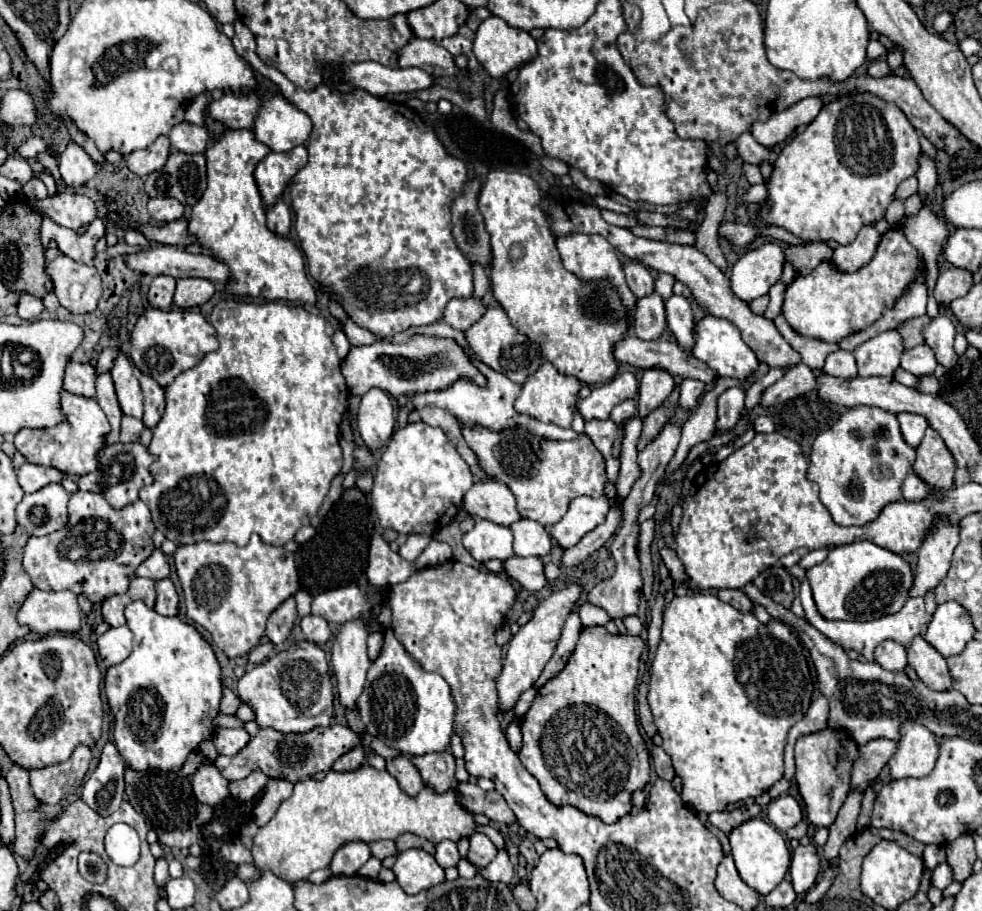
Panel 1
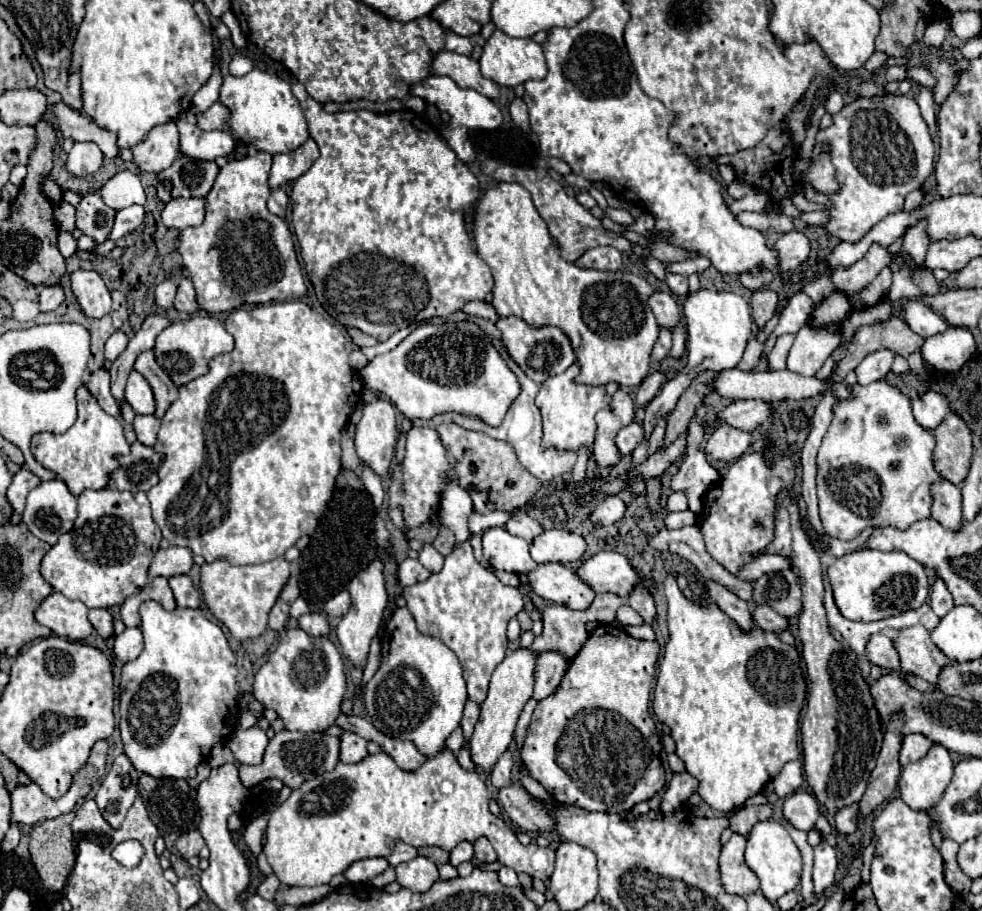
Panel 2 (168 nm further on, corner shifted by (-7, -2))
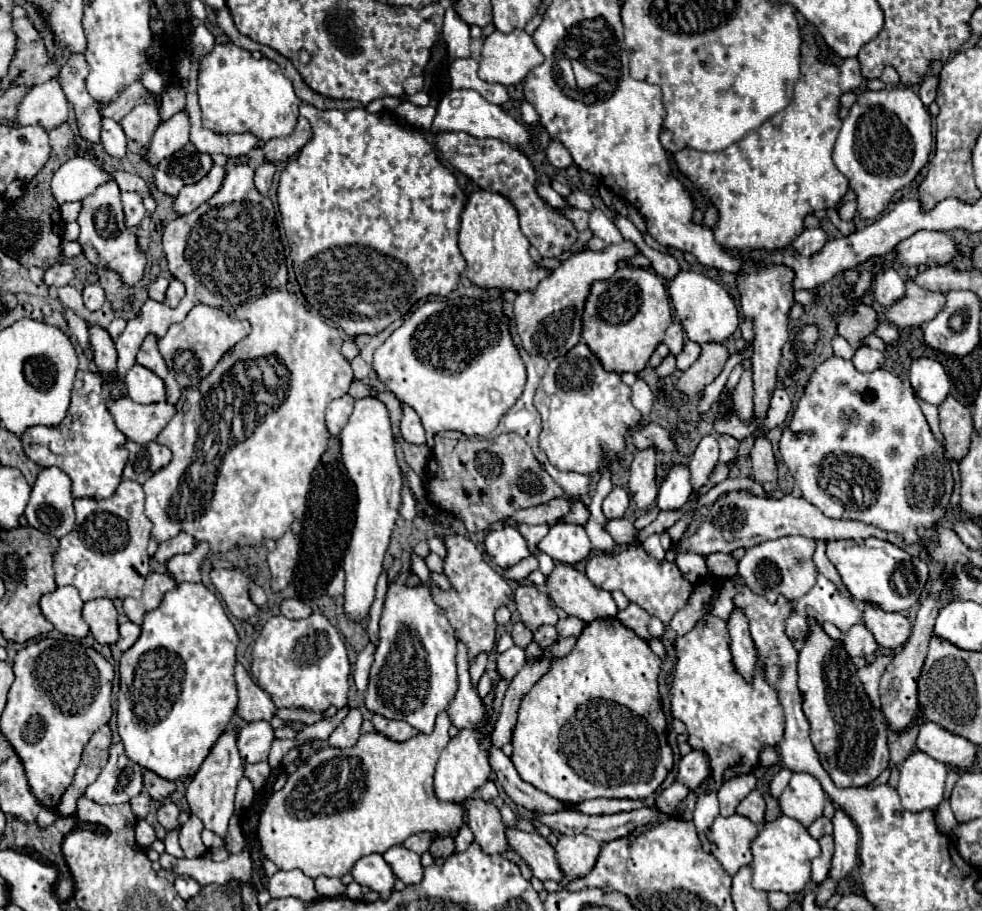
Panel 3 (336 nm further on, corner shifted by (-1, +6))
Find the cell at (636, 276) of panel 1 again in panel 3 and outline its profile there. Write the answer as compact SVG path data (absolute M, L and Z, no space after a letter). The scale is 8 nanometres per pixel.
M673 320L673 324L665 330L665 344L669 346L669 350L671 350L673 356L681 354L683 340L685 340L685 332L681 328L681 322L679 320Z

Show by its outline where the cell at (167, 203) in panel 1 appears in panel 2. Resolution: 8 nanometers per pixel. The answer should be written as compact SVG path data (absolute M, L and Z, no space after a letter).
M175 198L165 204L161 212L161 222L167 228L185 230L187 226L199 226L205 216L203 198Z

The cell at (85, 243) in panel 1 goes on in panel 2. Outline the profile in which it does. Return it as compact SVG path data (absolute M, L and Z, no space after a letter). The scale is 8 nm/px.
M137 204L119 210L119 212L115 214L115 224L113 224L113 228L111 228L111 236L107 236L107 238L111 238L113 242L117 242L117 240L121 240L127 232L133 232L133 230L143 222L143 214L145 214L145 212L143 212L143 206L137 206Z

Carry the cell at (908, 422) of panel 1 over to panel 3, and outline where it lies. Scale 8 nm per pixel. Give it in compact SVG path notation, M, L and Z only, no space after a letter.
M917 358L911 364L909 380L921 400L939 406L949 394L949 376L945 368L933 358Z

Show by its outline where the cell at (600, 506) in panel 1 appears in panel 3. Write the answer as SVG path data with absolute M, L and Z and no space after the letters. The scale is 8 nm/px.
M613 488L611 494L603 502L603 514L607 518L623 518L629 506L629 494L623 488Z

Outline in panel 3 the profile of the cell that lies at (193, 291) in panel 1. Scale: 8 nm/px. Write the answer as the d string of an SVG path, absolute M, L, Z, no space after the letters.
M171 280L171 284L169 284L169 290L167 290L167 298L165 298L165 304L167 306L171 306L171 308L175 308L179 302L181 302L181 298L185 296L185 286L183 286L183 282L179 282L179 280Z

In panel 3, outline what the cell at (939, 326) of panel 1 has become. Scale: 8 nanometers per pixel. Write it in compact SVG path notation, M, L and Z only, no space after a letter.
M883 266L873 274L871 288L873 288L875 302L889 306L891 302L899 300L905 294L905 280L897 274L897 270Z

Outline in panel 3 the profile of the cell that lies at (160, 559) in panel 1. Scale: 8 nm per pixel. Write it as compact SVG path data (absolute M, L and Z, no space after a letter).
M179 532L175 538L169 538L163 544L159 544L159 550L157 550L155 558L159 562L167 562L175 554L187 554L187 552L191 552L193 546L195 546L193 536L189 536L187 532Z

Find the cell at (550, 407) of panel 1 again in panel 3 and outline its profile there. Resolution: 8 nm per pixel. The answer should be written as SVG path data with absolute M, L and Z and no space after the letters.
M579 342L577 348L571 348L565 356L549 362L549 368L535 392L533 404L543 420L539 448L547 454L549 462L563 472L579 472L587 476L599 472L601 466L611 468L615 462L621 462L629 430L639 426L643 420L641 412L631 404L631 386L621 382L621 374L607 372L585 342Z

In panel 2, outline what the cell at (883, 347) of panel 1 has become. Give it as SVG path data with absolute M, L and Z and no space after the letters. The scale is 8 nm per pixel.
M879 350L879 352L871 352L869 356L865 356L863 362L855 368L859 384L867 386L871 382L883 380L887 376L887 372L891 370L891 364L893 364L895 356L897 354L891 352L891 350Z

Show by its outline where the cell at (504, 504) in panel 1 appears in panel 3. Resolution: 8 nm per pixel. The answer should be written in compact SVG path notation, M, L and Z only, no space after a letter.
M521 524L521 526L517 526L517 528L519 528L519 532L523 534L523 538L527 540L527 546L529 546L529 550L531 550L531 552L535 552L535 554L539 554L539 550L537 550L537 544L541 542L541 538L545 538L545 534L549 532L549 526L547 526L547 524L539 524L539 526Z

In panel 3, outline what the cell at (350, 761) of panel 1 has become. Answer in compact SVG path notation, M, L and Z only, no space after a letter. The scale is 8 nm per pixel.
M349 708L349 714L343 718L343 722L339 722L337 728L331 732L329 746L349 748L349 746L357 744L361 722L363 722L363 716L361 716L359 708Z

